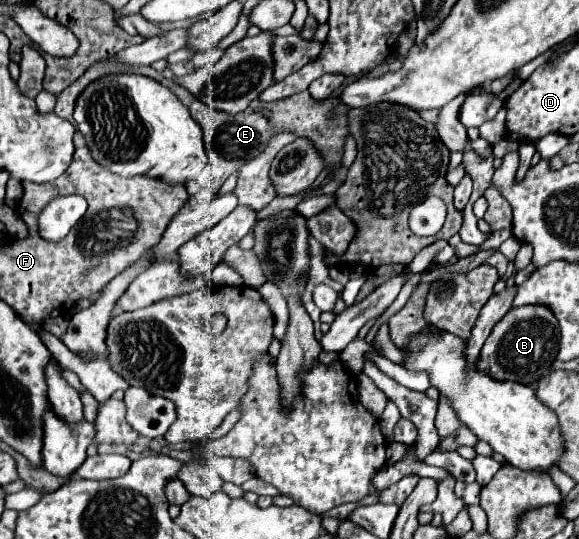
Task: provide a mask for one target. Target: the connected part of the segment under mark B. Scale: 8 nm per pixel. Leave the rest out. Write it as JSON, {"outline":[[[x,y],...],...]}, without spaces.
{"outline":[[[520,306],[512,308],[488,336],[478,366],[486,370],[496,380],[534,384],[538,382],[552,366],[558,354],[560,344],[560,326],[554,314],[546,306]]]}

